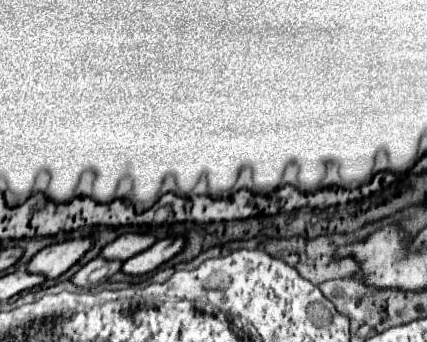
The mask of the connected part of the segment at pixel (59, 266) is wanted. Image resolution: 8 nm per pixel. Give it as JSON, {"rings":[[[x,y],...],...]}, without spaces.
{"rings":[[[79,238],[61,244],[51,244],[27,262],[27,272],[41,274],[47,280],[53,280],[63,272],[67,272],[91,248],[91,244],[93,238]]]}

